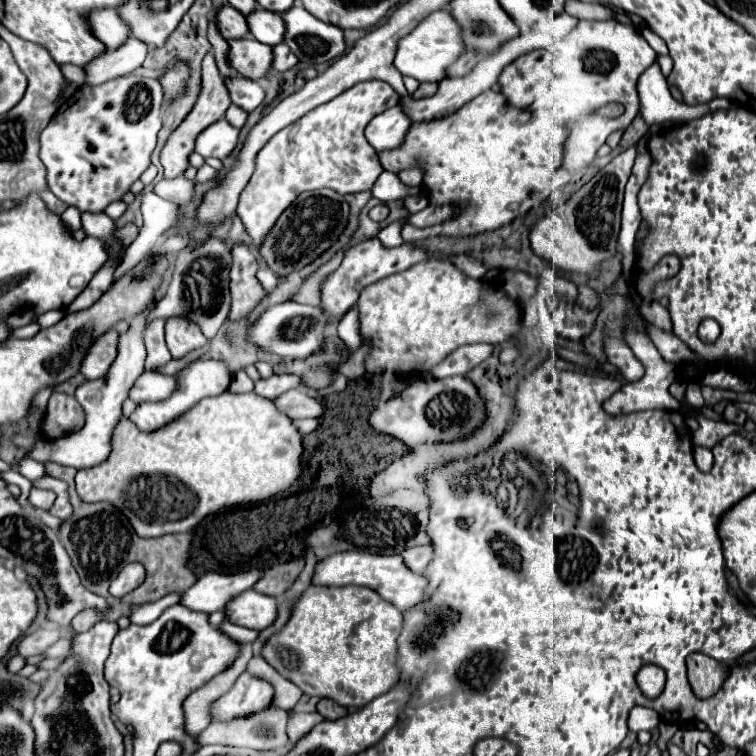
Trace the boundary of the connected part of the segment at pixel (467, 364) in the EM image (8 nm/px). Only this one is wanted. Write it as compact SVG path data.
M471 344L471 346L461 346L455 352L451 352L441 364L433 368L435 378L447 378L455 374L467 374L471 368L481 364L493 354L495 346L493 344Z

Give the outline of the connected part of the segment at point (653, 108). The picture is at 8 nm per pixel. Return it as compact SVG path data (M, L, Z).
M657 62L641 74L639 88L643 92L639 96L641 98L641 116L649 126L661 124L661 122L671 122L671 120L689 122L689 120L697 120L707 113L719 109L727 110L735 105L727 98L715 98L713 102L694 106L677 102L669 94L669 84L665 80L665 76L661 74L661 68Z

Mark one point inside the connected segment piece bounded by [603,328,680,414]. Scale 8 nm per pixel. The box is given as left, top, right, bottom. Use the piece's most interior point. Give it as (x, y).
(651, 391)

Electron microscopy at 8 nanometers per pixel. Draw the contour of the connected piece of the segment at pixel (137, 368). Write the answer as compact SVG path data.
M141 314L131 320L131 330L119 336L119 356L113 362L113 368L101 380L89 380L77 388L75 398L85 410L85 426L79 432L73 432L57 440L39 440L35 444L35 450L31 452L31 458L35 458L37 462L57 462L61 466L73 466L77 470L99 466L109 458L109 454L113 452L111 446L113 432L123 416L123 402L129 398L135 380L143 374L143 362L145 362L143 330L145 330L145 316Z

